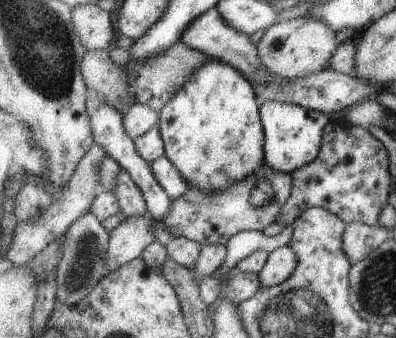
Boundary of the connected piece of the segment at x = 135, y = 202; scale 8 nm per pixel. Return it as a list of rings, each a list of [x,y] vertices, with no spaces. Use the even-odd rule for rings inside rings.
[[[121,169],[116,178],[116,187],[111,191],[120,200],[121,212],[125,218],[147,212],[148,206],[144,191],[141,190],[128,170]]]

